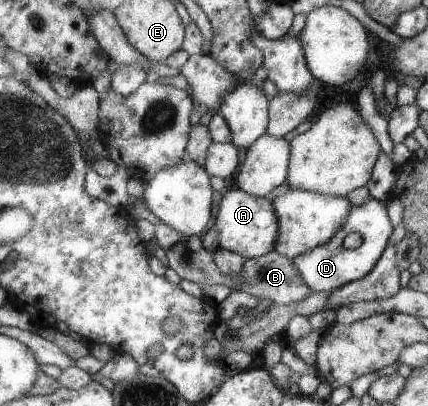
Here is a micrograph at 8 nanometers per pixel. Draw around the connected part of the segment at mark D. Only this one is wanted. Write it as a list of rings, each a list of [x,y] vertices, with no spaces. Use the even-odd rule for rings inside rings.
[[[372,198],[361,206],[353,206],[345,224],[333,235],[333,238],[324,245],[318,246],[305,254],[295,257],[294,263],[304,278],[304,281],[314,291],[327,291],[332,293],[342,286],[367,276],[384,256],[389,240],[395,230],[389,216],[388,202]],[[351,232],[358,232],[362,243],[358,248],[347,249],[343,246],[345,236]]]

